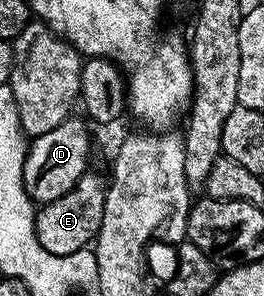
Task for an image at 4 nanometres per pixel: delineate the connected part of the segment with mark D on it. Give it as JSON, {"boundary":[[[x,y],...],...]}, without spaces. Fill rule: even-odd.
{"boundary":[[[78,116],[68,117],[65,123],[61,123],[61,127],[53,127],[53,131],[45,131],[45,135],[30,142],[23,168],[23,184],[26,185],[27,194],[31,196],[32,201],[46,203],[53,199],[61,199],[61,195],[65,195],[65,191],[69,191],[82,179],[83,174],[88,172],[91,133],[87,130],[88,122],[82,116]]]}

